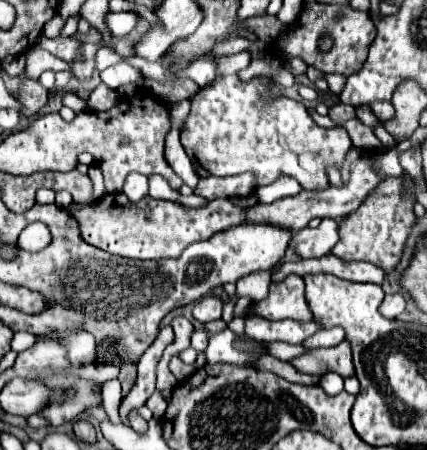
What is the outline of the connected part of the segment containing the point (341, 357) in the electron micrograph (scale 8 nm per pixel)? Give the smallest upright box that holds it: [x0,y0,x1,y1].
[292,340,354,376]

